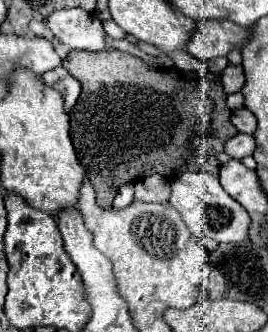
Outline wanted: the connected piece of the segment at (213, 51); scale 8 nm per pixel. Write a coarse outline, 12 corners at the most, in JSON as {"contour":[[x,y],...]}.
{"contour":[[200,20],[186,50],[208,62],[242,46],[250,30]]}

